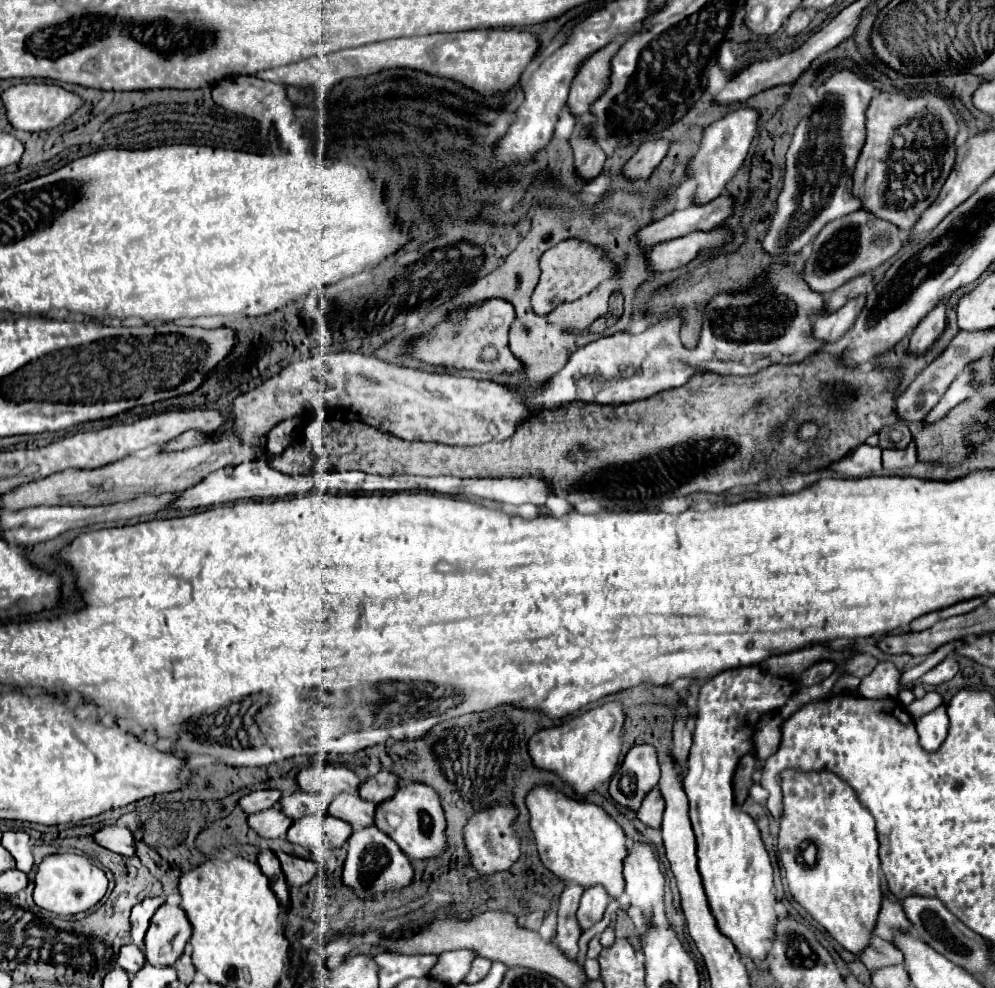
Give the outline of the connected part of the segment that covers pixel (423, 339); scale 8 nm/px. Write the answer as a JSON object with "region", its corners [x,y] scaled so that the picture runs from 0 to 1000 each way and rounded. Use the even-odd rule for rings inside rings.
{"region":[[[492,302],[486,304],[482,308],[476,310],[468,310],[468,312],[458,312],[454,316],[450,316],[448,324],[444,328],[440,328],[438,332],[434,332],[430,338],[424,338],[418,344],[412,344],[406,352],[404,352],[404,360],[434,368],[434,370],[442,370],[442,372],[458,372],[458,374],[480,374],[480,377],[488,377],[488,379],[527,379],[527,370],[525,364],[521,364],[513,352],[511,352],[511,334],[513,328],[517,326],[517,312],[515,308],[511,308],[509,304],[503,302]],[[494,348],[498,350],[498,354],[503,356],[503,362],[494,368],[486,368],[480,360],[484,350]]]}

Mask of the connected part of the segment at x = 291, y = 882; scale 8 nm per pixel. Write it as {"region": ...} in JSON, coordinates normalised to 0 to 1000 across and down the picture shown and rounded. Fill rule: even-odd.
{"region":[[[281,864],[279,866],[281,874],[283,874],[283,883],[287,887],[289,897],[304,897],[310,895],[316,885],[318,885],[318,874],[314,870],[304,870],[299,866],[291,866],[291,864]]]}

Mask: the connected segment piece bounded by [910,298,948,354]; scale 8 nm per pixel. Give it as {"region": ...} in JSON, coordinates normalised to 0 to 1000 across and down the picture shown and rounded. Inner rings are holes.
{"region":[[[951,302],[937,312],[937,316],[933,316],[929,320],[929,324],[925,324],[925,328],[919,332],[917,340],[915,340],[915,354],[921,358],[929,358],[933,354],[933,350],[947,338],[949,330],[951,330]]]}

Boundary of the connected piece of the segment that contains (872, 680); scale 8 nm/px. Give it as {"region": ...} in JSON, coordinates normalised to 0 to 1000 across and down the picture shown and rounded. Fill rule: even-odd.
{"region":[[[893,669],[883,670],[878,678],[865,688],[862,700],[870,706],[901,706],[905,700],[906,680]]]}

